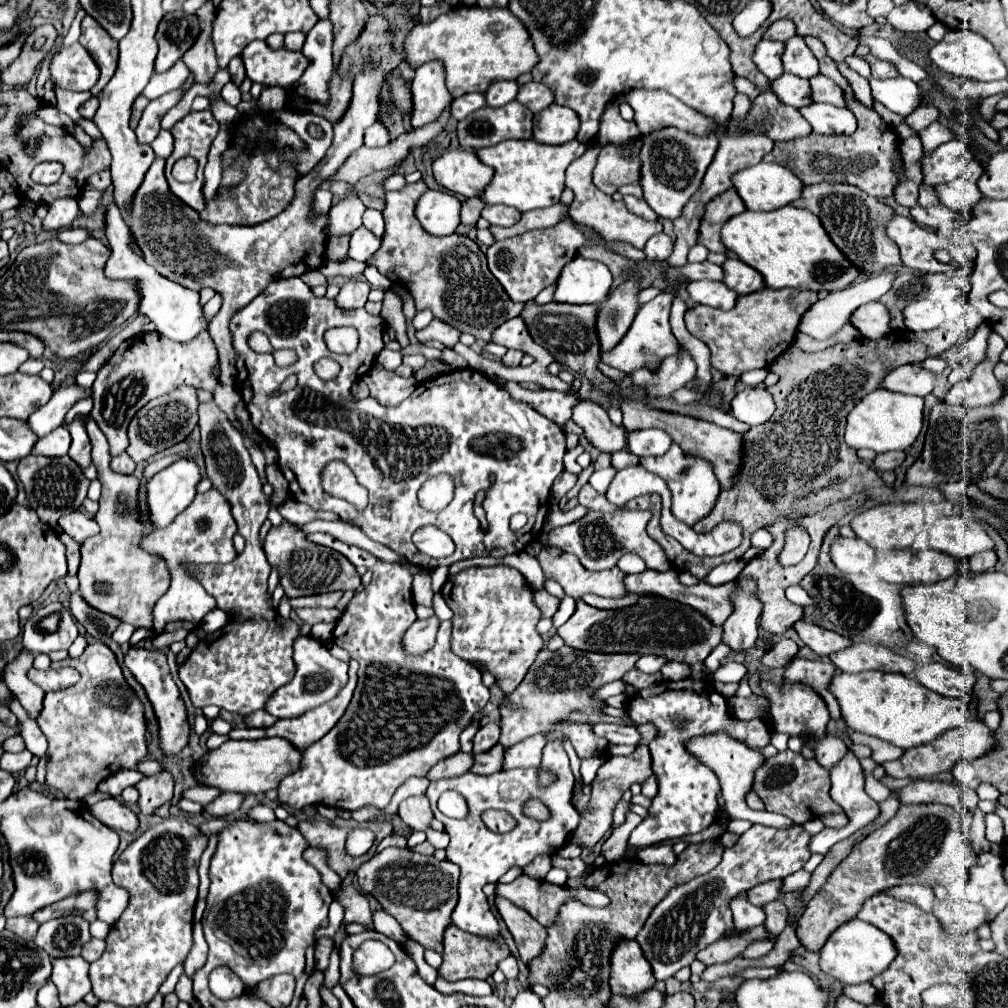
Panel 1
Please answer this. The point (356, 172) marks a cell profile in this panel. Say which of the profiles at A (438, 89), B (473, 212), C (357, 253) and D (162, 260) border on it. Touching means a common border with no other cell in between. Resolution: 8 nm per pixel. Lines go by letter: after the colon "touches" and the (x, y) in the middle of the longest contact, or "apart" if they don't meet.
A: touches (433, 121)
B: apart
C: apart
D: touches (345, 161)

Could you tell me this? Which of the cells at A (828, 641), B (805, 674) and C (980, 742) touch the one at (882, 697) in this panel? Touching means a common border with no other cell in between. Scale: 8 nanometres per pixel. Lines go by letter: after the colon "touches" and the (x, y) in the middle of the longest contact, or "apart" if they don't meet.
A: apart
B: touches (833, 695)
C: touches (933, 739)

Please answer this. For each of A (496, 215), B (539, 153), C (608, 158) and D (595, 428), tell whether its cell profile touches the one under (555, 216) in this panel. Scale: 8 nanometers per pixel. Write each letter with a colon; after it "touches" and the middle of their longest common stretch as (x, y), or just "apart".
A: touches (507, 226)
B: touches (540, 208)
C: apart
D: apart

